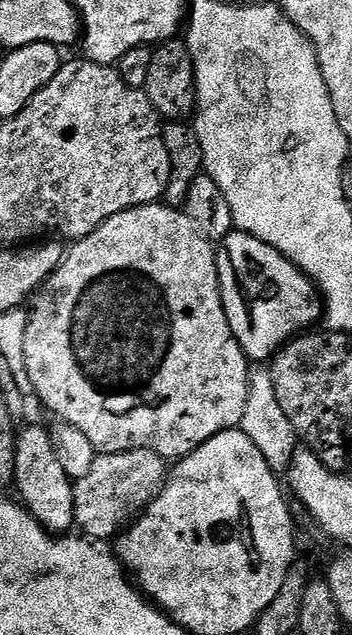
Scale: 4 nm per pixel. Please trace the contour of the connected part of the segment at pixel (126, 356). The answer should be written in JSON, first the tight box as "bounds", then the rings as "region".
{"bounds":[25,202,249,461],"region":[[[162,202],[146,203],[140,207],[134,207],[128,211],[117,213],[117,217],[109,217],[109,221],[105,221],[93,233],[89,233],[84,239],[70,244],[69,250],[64,254],[61,265],[44,281],[43,286],[35,292],[33,296],[34,303],[35,308],[30,308],[29,311],[28,331],[25,333],[25,369],[29,369],[29,381],[33,381],[33,389],[35,390],[37,399],[40,399],[53,414],[60,415],[58,418],[62,422],[67,423],[70,427],[81,429],[81,433],[85,433],[85,437],[89,437],[89,441],[94,445],[96,452],[112,455],[113,453],[121,453],[122,451],[132,451],[133,449],[149,449],[163,459],[178,461],[184,459],[189,453],[193,453],[202,443],[209,441],[217,433],[234,431],[240,426],[242,418],[245,415],[246,399],[249,397],[249,360],[247,354],[241,349],[241,345],[229,325],[227,314],[223,308],[223,294],[219,288],[219,260],[217,258],[216,248],[213,246],[212,240],[206,239],[197,229],[197,225],[193,225],[193,221],[180,208],[169,207]]]}

